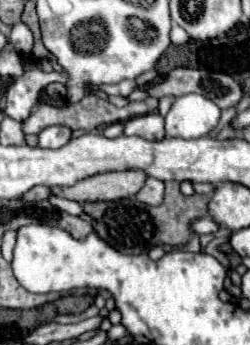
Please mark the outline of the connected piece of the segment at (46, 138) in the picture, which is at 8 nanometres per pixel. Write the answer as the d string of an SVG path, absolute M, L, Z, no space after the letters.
M54 125L54 127L46 127L44 131L40 131L38 135L40 139L40 147L48 147L48 149L58 149L62 145L66 145L72 139L72 129L64 127L64 125Z

